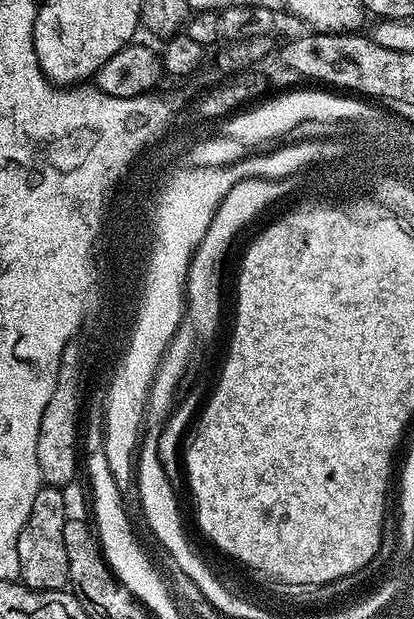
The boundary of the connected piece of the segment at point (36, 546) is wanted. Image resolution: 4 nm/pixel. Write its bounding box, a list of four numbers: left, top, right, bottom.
[18,486,69,591]

